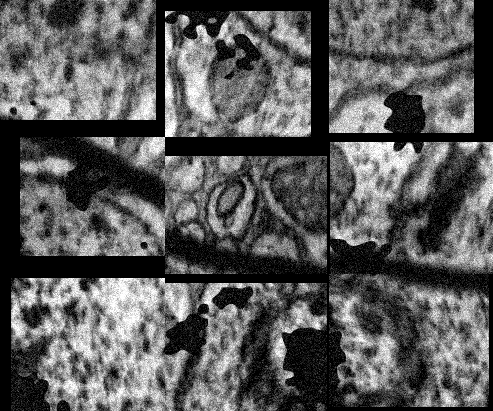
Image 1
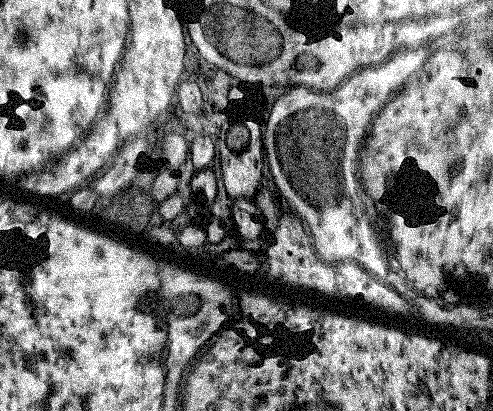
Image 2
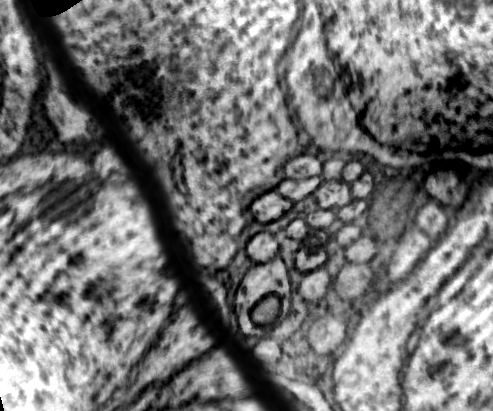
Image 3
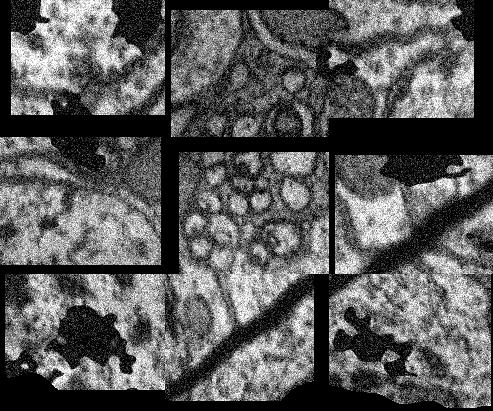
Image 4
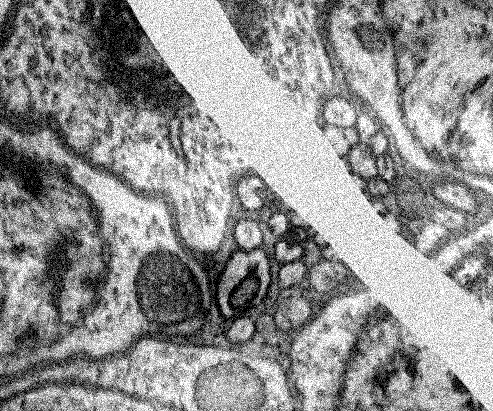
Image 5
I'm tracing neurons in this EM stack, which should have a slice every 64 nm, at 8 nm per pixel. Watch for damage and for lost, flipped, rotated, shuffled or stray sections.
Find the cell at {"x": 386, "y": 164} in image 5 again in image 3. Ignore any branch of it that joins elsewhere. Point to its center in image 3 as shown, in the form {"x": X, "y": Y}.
{"x": 362, "y": 186}

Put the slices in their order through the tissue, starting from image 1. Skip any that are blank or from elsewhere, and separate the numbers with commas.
1, 5, 3, 2, 4

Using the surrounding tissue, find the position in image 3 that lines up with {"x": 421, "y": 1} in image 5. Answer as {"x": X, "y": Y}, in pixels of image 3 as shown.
{"x": 353, "y": 29}

